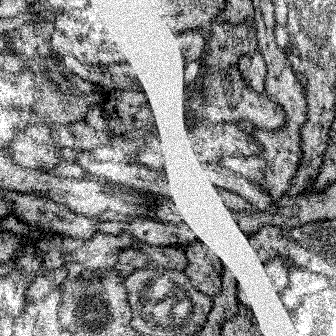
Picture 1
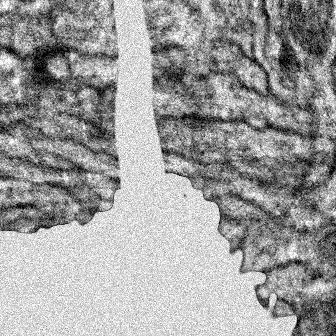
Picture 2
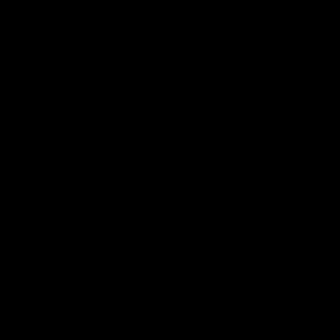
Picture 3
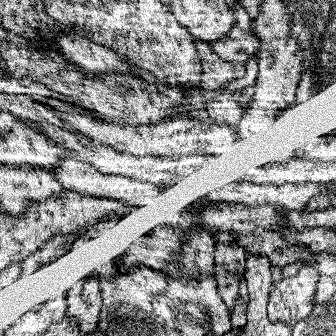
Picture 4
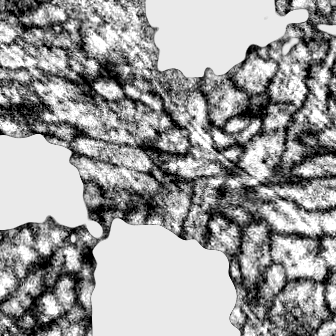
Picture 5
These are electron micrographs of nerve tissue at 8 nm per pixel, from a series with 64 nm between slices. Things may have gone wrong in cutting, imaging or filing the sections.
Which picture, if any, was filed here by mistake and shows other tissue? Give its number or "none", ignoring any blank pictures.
none

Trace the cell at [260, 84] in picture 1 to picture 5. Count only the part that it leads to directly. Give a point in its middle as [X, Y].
[225, 104]

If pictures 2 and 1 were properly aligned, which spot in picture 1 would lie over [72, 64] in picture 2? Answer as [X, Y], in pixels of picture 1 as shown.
[74, 69]

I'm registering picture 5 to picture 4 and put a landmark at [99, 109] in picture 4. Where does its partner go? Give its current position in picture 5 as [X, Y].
[113, 136]

